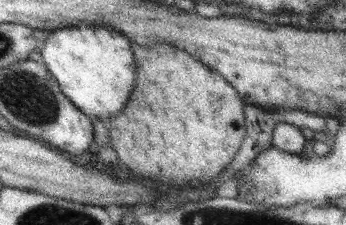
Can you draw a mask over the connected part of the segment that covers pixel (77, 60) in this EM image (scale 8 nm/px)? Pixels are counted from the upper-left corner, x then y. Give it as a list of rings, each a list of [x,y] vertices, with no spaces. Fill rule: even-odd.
[[[77,24],[48,31],[38,51],[61,93],[88,118],[107,121],[127,102],[135,84],[135,59],[130,40],[109,26]]]

